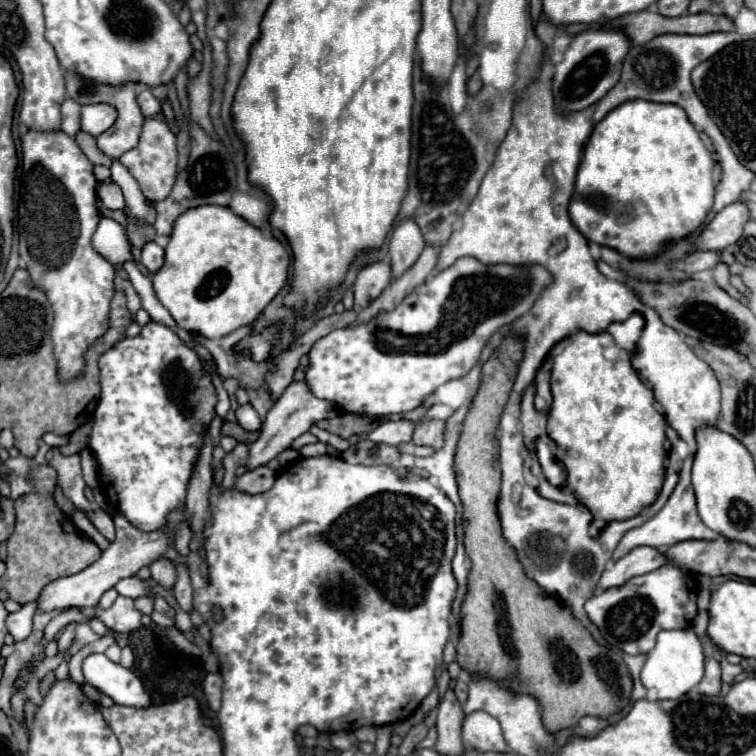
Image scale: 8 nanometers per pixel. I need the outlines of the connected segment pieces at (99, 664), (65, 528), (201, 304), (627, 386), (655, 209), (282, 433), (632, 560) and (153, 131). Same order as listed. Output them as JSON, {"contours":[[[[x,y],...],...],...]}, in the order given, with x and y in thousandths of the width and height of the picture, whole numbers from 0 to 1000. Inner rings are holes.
{"contours":[[[[118,866],[110,874],[110,893],[118,906],[147,922],[155,933],[200,933],[200,917],[192,901],[176,885],[165,885],[139,866]]],[[[57,615],[46,623],[49,652],[30,655],[20,663],[22,694],[17,708],[9,713],[9,755],[1,763],[12,790],[22,798],[38,798],[52,790],[57,776],[78,763],[99,761],[131,739],[134,726],[115,710],[104,710],[94,687],[89,687],[70,663],[73,649],[73,620]]],[[[266,271],[237,284],[218,329],[216,353],[200,364],[210,398],[224,409],[234,430],[274,448],[292,448],[319,430],[332,430],[345,411],[377,380],[385,340],[364,313],[348,313],[345,303],[311,284],[303,274]]],[[[763,438],[753,446],[755,451],[745,459],[745,464],[739,470],[731,472],[731,488],[729,488],[729,517],[731,517],[731,533],[729,533],[729,541],[726,541],[726,557],[724,557],[724,575],[737,586],[737,591],[745,597],[743,612],[747,616],[750,626],[749,639],[753,642],[753,647],[761,652],[763,663],[769,668],[774,668],[782,681],[787,687],[798,687],[798,689],[827,689],[827,687],[835,687],[840,684],[851,671],[861,668],[872,649],[874,649],[874,642],[877,642],[877,634],[880,634],[880,618],[877,618],[877,610],[880,610],[880,594],[877,594],[877,586],[880,586],[880,567],[882,567],[882,560],[880,560],[880,552],[877,546],[872,546],[869,536],[866,536],[866,525],[864,525],[864,517],[856,515],[851,509],[851,504],[845,501],[845,496],[840,493],[840,488],[835,485],[835,467],[827,464],[827,462],[816,462],[813,459],[813,448],[798,438],[798,440],[774,440],[774,438]],[[811,459],[811,475],[803,472],[803,462]]],[[[837,131],[837,134],[827,134],[819,142],[813,142],[808,149],[803,149],[784,171],[776,190],[774,192],[771,213],[766,218],[762,239],[761,253],[753,269],[753,284],[758,298],[779,316],[787,319],[792,324],[806,324],[811,329],[816,329],[819,335],[829,337],[829,340],[861,340],[866,335],[874,332],[874,321],[885,321],[885,319],[896,319],[903,316],[906,311],[911,311],[914,306],[919,306],[930,290],[935,287],[940,271],[943,271],[943,218],[946,213],[940,210],[940,202],[933,197],[925,176],[919,173],[919,168],[914,165],[914,160],[909,157],[906,147],[898,139],[880,139],[880,136],[864,136],[864,134],[853,134],[853,131]]],[[[401,504],[396,507],[385,507],[374,525],[358,538],[358,544],[353,546],[353,554],[348,560],[348,567],[345,567],[345,575],[337,586],[329,589],[329,610],[327,610],[327,620],[337,620],[343,615],[351,615],[356,612],[358,607],[364,607],[372,597],[377,597],[385,583],[390,583],[396,575],[406,573],[409,565],[417,560],[417,557],[425,557],[425,554],[435,554],[446,546],[443,536],[438,536],[435,530],[425,530],[419,525],[414,525],[406,515],[406,509]]],[[[840,724],[835,731],[816,739],[808,750],[803,750],[790,771],[790,784],[803,782],[808,776],[819,776],[829,771],[840,761],[851,761],[882,747],[882,737],[861,724]]],[[[192,157],[189,163],[189,176],[184,184],[184,192],[176,194],[173,200],[163,202],[157,208],[157,213],[163,213],[163,218],[173,226],[173,231],[181,237],[189,258],[197,266],[216,266],[231,242],[231,231],[234,231],[234,194],[231,194],[231,179],[224,173],[218,160],[210,157]]]]}

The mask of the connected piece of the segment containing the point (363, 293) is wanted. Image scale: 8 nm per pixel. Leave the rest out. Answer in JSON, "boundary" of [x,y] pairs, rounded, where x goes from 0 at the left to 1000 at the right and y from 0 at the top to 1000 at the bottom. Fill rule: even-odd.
{"boundary":[[[496,345],[472,358],[467,377],[470,401],[485,406],[517,372],[517,351],[509,345]]]}

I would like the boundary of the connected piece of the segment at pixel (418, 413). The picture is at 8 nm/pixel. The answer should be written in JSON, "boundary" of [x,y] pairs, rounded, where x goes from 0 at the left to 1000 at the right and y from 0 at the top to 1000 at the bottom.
{"boundary":[[[554,538],[554,541],[546,541],[544,546],[533,549],[536,554],[549,560],[546,586],[549,589],[565,589],[573,594],[583,594],[589,586],[589,557],[565,554],[562,546],[565,546],[565,538]]]}

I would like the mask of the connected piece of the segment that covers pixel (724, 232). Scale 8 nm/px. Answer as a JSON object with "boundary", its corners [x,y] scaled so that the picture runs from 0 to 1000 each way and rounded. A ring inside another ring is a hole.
{"boundary":[[[983,269],[962,271],[922,311],[922,316],[917,319],[917,329],[919,332],[954,332],[970,324],[980,313],[983,298],[988,292],[991,292],[991,279]]]}

